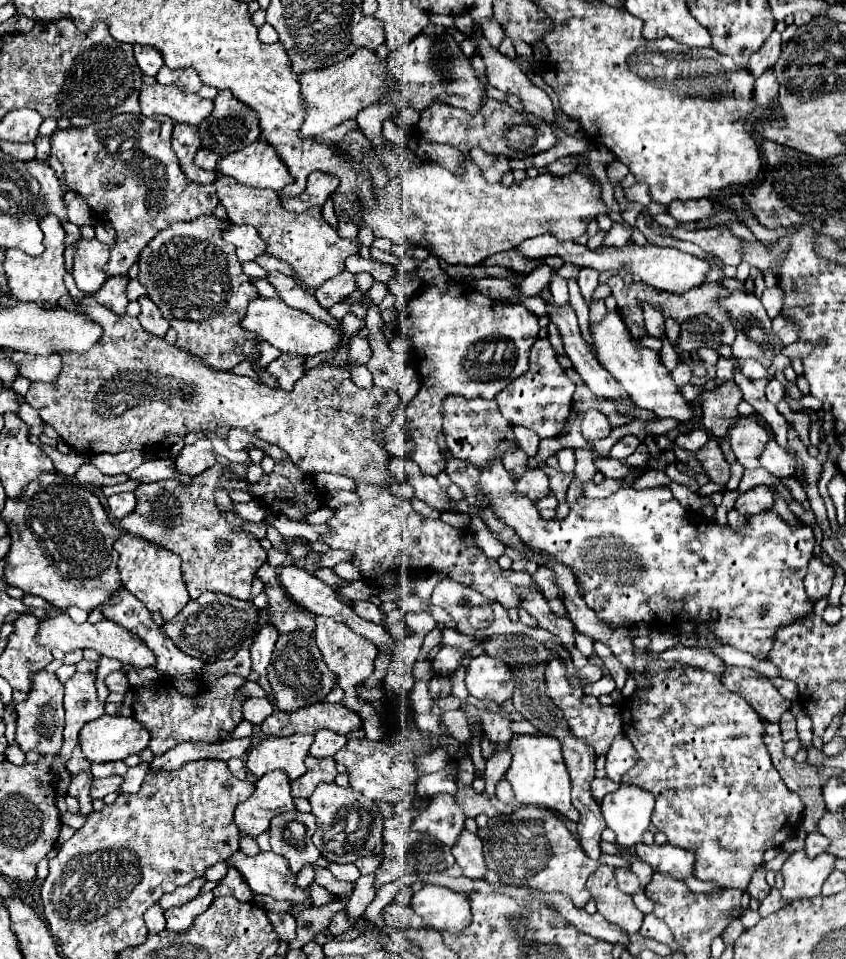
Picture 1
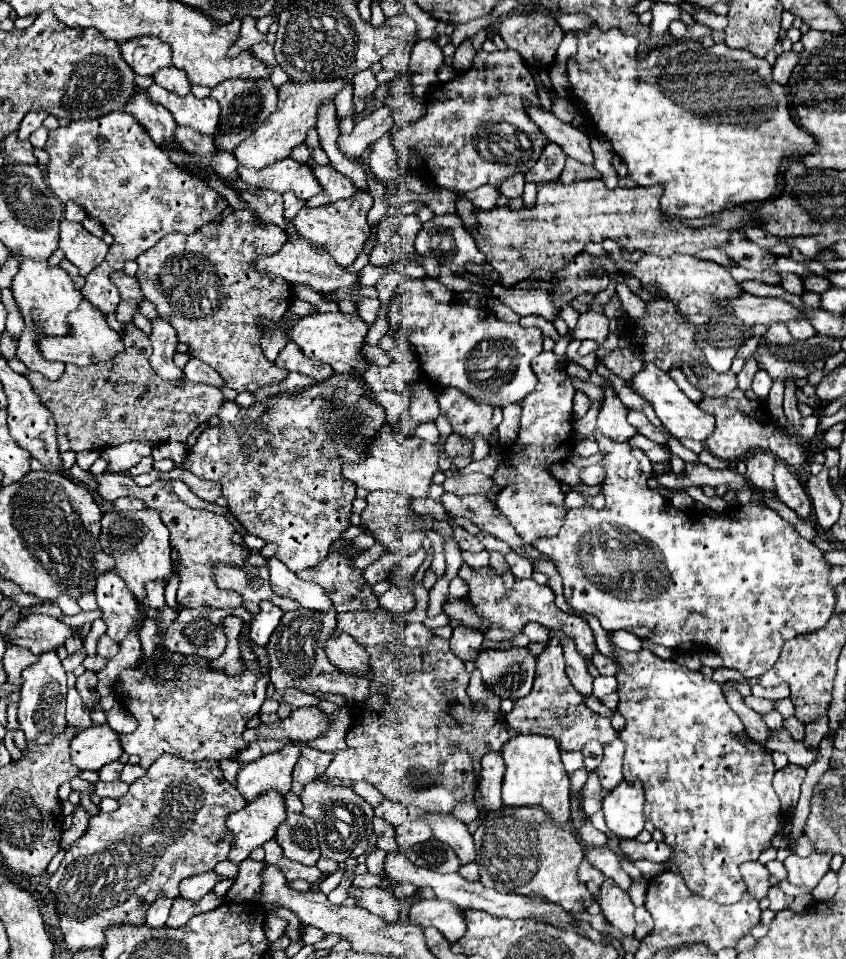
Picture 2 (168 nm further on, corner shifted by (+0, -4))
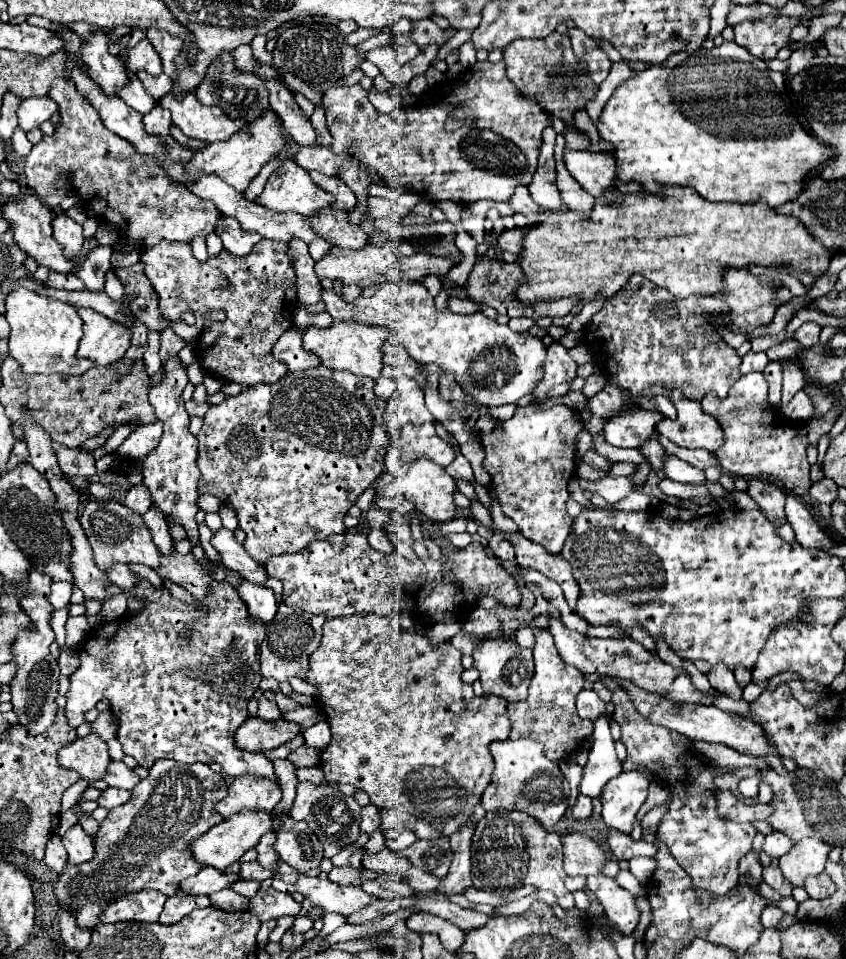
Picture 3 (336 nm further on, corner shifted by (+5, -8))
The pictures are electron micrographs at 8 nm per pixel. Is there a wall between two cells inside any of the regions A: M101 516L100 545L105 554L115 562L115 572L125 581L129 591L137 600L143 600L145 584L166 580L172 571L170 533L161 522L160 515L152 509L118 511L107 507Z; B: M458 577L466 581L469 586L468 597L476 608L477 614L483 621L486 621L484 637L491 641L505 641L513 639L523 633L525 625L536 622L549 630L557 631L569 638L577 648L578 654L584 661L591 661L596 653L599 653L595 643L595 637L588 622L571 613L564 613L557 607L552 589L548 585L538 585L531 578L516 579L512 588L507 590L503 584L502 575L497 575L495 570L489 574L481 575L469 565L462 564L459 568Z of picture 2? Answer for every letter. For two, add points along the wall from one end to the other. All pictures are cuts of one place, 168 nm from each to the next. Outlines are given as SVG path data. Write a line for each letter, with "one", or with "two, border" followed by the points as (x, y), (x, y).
A: one
B: one

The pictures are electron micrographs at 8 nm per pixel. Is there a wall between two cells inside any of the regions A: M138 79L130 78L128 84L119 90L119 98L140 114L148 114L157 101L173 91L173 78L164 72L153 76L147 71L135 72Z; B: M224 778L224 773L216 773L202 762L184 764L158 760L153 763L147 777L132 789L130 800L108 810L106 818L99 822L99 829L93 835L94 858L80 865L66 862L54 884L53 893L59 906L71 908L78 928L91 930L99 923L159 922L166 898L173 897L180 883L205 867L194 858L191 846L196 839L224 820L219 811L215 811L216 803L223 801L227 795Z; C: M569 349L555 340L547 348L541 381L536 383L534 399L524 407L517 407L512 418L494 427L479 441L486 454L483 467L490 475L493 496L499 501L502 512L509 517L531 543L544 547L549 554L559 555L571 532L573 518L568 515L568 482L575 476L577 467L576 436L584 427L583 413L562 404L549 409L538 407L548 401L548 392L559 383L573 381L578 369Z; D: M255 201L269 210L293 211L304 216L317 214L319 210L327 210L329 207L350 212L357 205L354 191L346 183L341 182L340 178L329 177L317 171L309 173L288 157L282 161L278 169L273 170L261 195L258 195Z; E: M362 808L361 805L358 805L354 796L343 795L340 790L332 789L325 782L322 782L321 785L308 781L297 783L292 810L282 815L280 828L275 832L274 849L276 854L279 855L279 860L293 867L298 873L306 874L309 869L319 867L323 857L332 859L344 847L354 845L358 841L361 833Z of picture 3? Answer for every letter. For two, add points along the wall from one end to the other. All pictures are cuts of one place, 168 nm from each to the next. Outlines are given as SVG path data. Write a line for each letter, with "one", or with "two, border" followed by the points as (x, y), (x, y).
A: two, border (137, 79), (145, 90), (156, 102)
B: two, border (166, 897), (161, 892), (153, 889), (123, 894), (103, 910), (100, 915), (101, 922)
C: one
D: two, border (310, 173), (308, 175), (311, 180), (333, 196), (334, 200), (330, 206)
E: two, border (286, 814), (296, 820), (302, 819), (307, 824), (321, 844), (323, 856)

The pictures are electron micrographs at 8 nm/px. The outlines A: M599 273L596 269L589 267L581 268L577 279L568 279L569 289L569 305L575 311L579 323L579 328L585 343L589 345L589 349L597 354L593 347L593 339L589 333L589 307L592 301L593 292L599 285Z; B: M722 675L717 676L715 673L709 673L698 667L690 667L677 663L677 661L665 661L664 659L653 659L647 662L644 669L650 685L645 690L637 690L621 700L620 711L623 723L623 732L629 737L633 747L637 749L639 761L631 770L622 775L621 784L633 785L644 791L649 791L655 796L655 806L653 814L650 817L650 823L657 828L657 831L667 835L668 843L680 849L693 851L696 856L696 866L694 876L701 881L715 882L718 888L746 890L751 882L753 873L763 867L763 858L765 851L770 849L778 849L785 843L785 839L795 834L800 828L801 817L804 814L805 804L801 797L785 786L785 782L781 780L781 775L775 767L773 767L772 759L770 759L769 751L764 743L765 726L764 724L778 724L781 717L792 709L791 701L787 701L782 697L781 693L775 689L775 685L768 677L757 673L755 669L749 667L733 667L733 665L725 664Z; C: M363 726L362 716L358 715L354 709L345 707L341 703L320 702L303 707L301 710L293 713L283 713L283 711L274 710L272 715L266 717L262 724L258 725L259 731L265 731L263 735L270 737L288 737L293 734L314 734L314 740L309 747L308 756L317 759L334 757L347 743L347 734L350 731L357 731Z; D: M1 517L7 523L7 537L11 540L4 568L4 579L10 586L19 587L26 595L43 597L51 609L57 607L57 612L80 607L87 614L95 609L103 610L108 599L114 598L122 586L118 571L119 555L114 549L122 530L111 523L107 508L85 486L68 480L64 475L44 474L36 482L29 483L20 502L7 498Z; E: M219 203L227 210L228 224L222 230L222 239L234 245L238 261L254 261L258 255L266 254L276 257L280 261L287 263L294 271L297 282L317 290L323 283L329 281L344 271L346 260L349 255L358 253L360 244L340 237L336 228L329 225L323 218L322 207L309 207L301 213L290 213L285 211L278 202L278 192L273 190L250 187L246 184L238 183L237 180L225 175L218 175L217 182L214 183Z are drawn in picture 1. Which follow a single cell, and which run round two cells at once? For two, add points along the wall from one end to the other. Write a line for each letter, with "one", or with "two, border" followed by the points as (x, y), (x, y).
A: two, border (577, 279), (576, 282), (580, 294), (589, 303)
B: two, border (720, 676), (719, 680), (729, 690), (737, 692), (764, 723)
C: two, border (313, 733), (321, 728), (329, 728), (345, 736)
D: one
E: two, border (228, 222), (250, 224), (264, 242), (266, 253)

